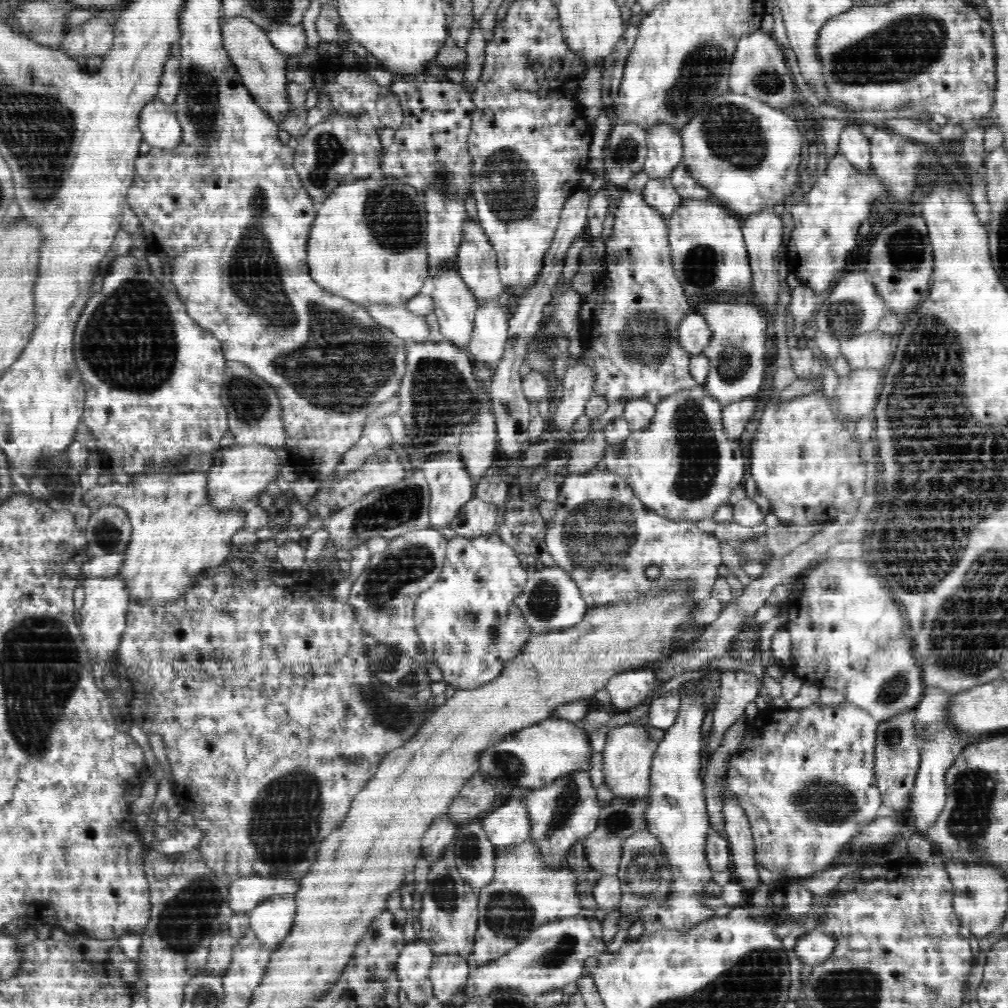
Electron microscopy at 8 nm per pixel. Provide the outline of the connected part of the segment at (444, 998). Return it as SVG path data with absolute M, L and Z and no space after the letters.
M435 956L429 975L432 978L433 998L450 1006L458 988L464 986L468 978L469 964L460 956Z

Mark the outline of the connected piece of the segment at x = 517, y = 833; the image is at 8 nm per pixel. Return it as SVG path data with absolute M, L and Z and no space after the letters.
M522 800L496 806L481 823L495 848L510 848L530 839L530 819Z

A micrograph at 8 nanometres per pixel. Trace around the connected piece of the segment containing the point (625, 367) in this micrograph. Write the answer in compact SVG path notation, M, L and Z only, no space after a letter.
M625 192L617 207L614 230L606 242L608 254L605 259L608 266L602 274L604 278L596 284L594 292L584 298L578 317L582 362L594 371L594 394L604 396L608 404L617 400L626 404L634 399L646 399L655 405L665 396L690 391L698 386L689 371L692 356L681 347L677 337L681 320L694 312L695 307L686 297L684 287L674 272L669 231L664 217L654 211L641 194Z

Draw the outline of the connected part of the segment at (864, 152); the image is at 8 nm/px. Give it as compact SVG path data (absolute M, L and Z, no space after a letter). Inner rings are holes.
M849 122L839 136L839 150L850 161L859 174L870 172L871 150L869 138L864 136L860 125Z

